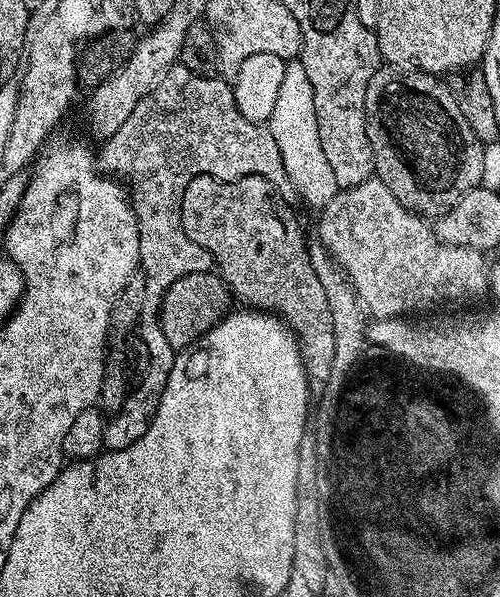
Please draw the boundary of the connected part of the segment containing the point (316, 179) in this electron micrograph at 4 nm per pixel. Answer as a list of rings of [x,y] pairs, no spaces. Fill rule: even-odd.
[[[292,59],[287,62],[285,80],[281,83],[281,92],[273,107],[269,128],[281,151],[285,177],[295,184],[296,191],[307,204],[312,205],[315,211],[321,211],[335,198],[340,187],[333,175],[333,167],[329,167],[329,159],[325,159],[325,150],[321,147],[317,111],[313,107],[313,83],[309,83],[309,75],[305,75],[302,60]]]

